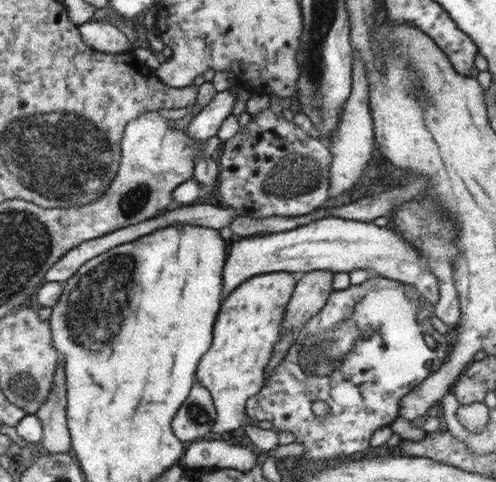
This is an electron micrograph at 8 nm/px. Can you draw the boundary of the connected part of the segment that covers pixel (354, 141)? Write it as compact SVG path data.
M353 54L353 89L345 108L342 109L342 120L338 122L338 128L334 131L327 142L330 150L330 190L329 200L339 196L341 192L349 190L357 178L361 176L369 156L371 156L371 144L373 144L373 119L369 107L370 88L369 78L366 77L365 61Z

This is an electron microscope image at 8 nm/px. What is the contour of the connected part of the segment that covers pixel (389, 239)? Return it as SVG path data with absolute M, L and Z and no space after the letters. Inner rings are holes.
M325 217L288 231L261 234L261 237L232 239L231 258L227 258L227 286L223 290L229 295L243 281L267 273L329 271L334 274L358 268L370 271L372 277L415 286L420 297L432 306L440 297L438 278L427 268L426 258L393 228L339 217Z

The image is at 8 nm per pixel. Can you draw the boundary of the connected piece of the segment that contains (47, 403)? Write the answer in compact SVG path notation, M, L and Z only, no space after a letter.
M59 359L49 396L34 414L42 424L41 446L49 453L64 453L69 448L65 428L65 376L65 365Z

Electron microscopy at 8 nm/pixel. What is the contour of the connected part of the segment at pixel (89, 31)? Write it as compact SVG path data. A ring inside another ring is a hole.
M94 18L77 25L77 27L78 30L83 30L83 40L86 45L96 51L102 51L105 54L117 54L132 50L125 35L117 27L103 19Z

